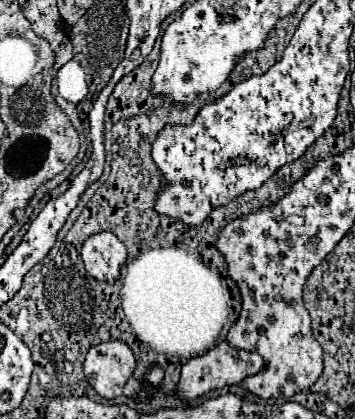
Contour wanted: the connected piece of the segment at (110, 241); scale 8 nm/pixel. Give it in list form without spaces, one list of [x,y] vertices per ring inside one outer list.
[[[112,232],[90,236],[82,246],[82,262],[88,274],[98,282],[114,282],[127,259],[127,249]]]

